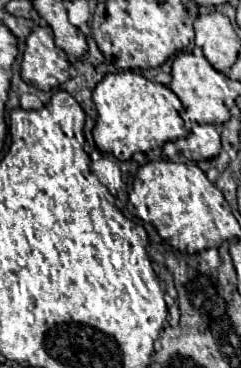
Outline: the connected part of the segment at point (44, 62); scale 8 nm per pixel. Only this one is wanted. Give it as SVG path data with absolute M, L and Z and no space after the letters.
M33 28L27 38L27 50L21 62L21 78L43 92L49 92L71 78L69 68L71 64L67 54L55 46L51 28Z

